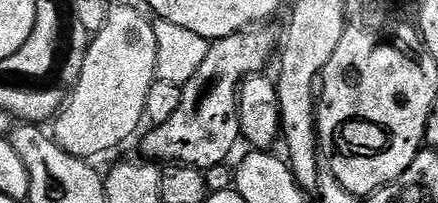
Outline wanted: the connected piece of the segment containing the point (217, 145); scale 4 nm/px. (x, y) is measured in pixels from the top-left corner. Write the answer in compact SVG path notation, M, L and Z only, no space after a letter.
M266 26L259 27L257 30L233 32L228 38L213 41L208 50L208 58L204 58L204 62L200 62L200 70L196 70L196 74L192 74L190 81L182 85L180 107L176 109L176 114L172 114L172 118L168 118L168 122L149 129L150 133L142 140L143 154L141 153L141 155L150 162L161 162L163 165L187 164L203 170L217 164L227 163L231 159L230 151L240 144L242 135L238 117L238 90L247 76L261 73L265 69L262 67L269 62L270 55L272 55L272 60L275 52L276 36L274 40L273 34L266 29Z

